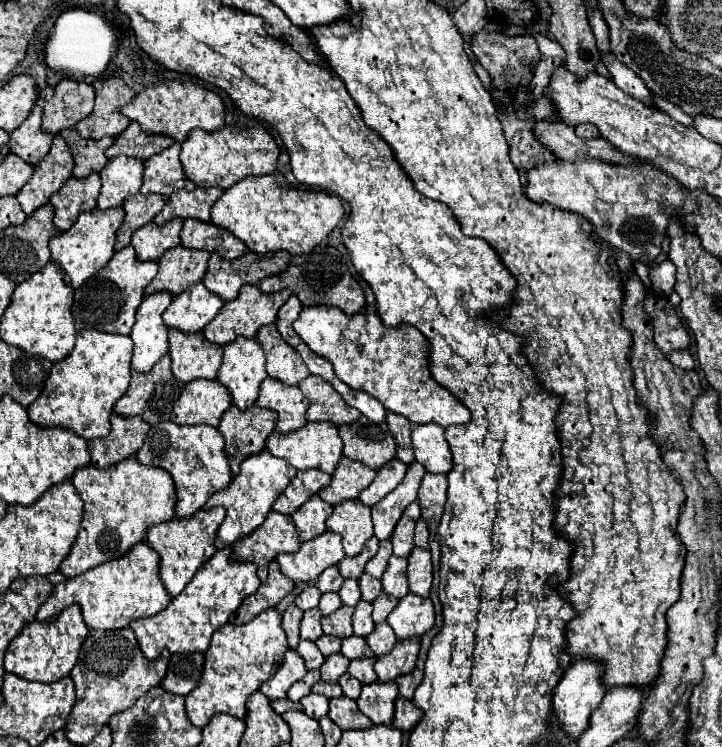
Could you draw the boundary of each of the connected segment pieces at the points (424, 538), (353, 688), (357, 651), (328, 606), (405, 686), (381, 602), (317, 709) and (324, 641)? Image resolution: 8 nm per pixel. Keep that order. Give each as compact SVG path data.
M422 517L416 521L416 537L414 537L414 545L420 547L420 549L430 549L430 547L428 547L428 529L426 529L426 523L424 523Z
M344 673L344 675L338 679L338 683L340 683L340 687L342 687L342 693L344 693L346 697L358 699L362 685L360 685L360 683L358 683L354 677L350 677L348 673Z
M350 635L350 637L344 637L344 639L342 639L342 655L348 657L348 659L374 657L374 653L372 653L372 649L368 647L366 639L364 639L364 637L356 637L356 635Z
M324 593L322 599L320 599L320 605L318 605L318 609L324 611L324 615L334 613L338 607L342 607L342 601L340 601L338 593Z
M414 669L414 671L406 673L406 675L400 675L400 677L396 679L400 695L402 695L402 697L406 697L406 699L412 699L412 695L414 695L416 687L418 687L418 685L420 685L420 681L422 681L422 675L424 675L424 673L422 673L420 669Z
M380 593L376 601L372 601L374 605L374 623L382 623L386 621L386 617L390 615L390 611L396 607L398 599L396 597L390 597L386 593Z
M308 693L300 699L302 707L304 707L304 713L310 715L312 719L320 719L328 713L328 697L324 695L316 695L316 693Z
M322 635L318 641L316 641L318 649L322 651L324 657L332 655L332 653L338 653L340 651L340 639L338 637L328 637L328 635Z

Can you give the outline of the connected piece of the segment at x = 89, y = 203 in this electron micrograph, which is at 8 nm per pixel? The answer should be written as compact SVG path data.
M92 173L84 179L68 179L64 187L50 199L54 207L54 225L60 231L68 231L80 213L92 211L96 207L96 197L100 193L100 175Z

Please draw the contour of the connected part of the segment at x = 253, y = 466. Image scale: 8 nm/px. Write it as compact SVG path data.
M266 449L260 455L250 455L248 459L244 459L240 475L236 475L232 479L232 483L214 493L208 503L204 505L204 509L212 509L216 505L222 505L226 509L226 517L218 529L218 537L216 537L216 547L224 549L234 545L238 539L250 535L254 529L258 529L266 515L272 511L274 501L280 497L280 493L290 485L290 481L296 477L296 469L284 461L284 459L276 459L272 453L268 453Z

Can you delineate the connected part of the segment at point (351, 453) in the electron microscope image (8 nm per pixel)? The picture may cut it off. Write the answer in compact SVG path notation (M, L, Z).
M360 417L356 423L338 429L344 441L344 455L348 459L360 461L378 471L382 465L396 457L394 437L386 421L372 423L370 419Z

